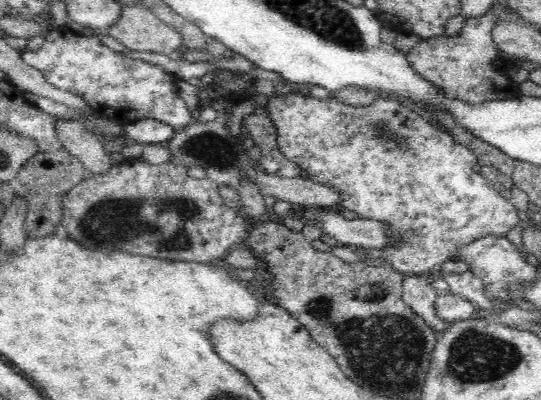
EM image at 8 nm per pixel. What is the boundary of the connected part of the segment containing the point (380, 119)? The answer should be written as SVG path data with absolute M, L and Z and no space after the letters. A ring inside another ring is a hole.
M262 79L255 81L255 87L257 87L259 95L267 96L268 98L266 106L267 109L271 111L271 119L273 119L274 124L278 126L277 142L279 143L281 152L289 160L299 164L301 168L307 169L307 172L311 173L311 178L309 179L337 187L337 189L341 191L340 210L347 209L353 211L358 217L383 220L393 225L395 240L391 242L389 248L383 248L381 250L381 258L386 261L386 264L397 269L397 271L407 275L427 272L433 266L437 266L437 264L440 265L447 260L453 260L456 256L454 252L457 247L469 244L471 241L477 240L477 238L486 235L487 233L495 233L495 235L505 236L505 234L507 234L513 227L517 226L517 224L521 224L523 215L515 209L510 200L501 196L494 184L489 182L489 180L481 173L475 173L475 171L473 171L473 166L477 164L478 159L475 154L473 154L473 152L471 152L467 147L455 142L447 132L441 132L439 131L439 128L431 126L422 115L415 113L409 109L409 107L403 105L402 102L399 102L399 100L380 98L377 102L373 102L373 104L356 107L345 103L345 101L341 101L339 97L329 96L328 98L322 98L319 100L319 98L306 96L299 90L281 96L278 94L275 85L276 83L273 82L273 80ZM377 124L380 124L380 126L386 126L388 130L394 130L393 133L397 133L397 135L401 137L401 142L399 142L399 144L402 145L396 144L394 140L388 140L388 138L384 138L384 136L380 136L380 134L376 134L377 129L375 129L375 126L377 126Z

